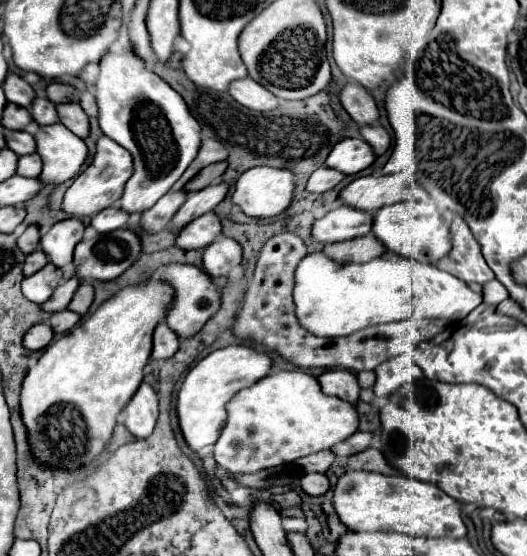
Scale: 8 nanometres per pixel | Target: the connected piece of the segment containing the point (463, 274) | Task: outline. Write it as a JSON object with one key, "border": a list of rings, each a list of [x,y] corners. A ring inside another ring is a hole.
{"border":[[[455,216],[451,222],[451,242],[453,248],[449,256],[437,262],[437,268],[457,276],[463,282],[477,282],[485,284],[495,278],[493,270],[487,266],[485,258],[481,256],[481,248],[471,234],[467,222],[461,216]]]}

